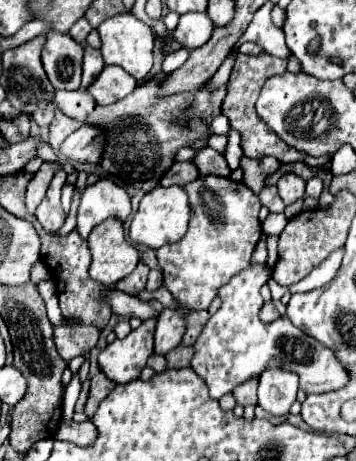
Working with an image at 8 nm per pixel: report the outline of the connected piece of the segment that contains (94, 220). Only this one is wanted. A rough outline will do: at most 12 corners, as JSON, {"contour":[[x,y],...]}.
{"contour":[[108,178],[82,194],[78,234],[106,218],[126,220],[130,196]]}

